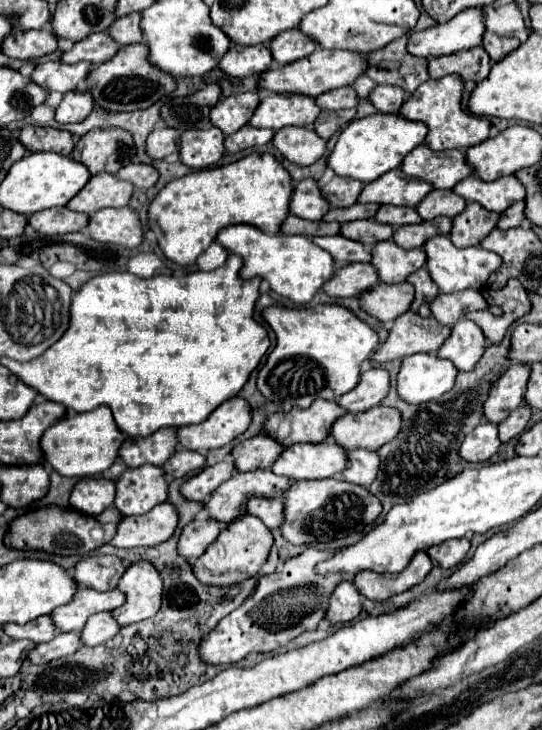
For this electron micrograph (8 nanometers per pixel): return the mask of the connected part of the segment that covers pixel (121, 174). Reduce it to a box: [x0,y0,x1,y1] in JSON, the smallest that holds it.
[117,163,159,189]

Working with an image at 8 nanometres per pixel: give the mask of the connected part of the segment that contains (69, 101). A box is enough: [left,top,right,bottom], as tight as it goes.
[55,91,93,123]

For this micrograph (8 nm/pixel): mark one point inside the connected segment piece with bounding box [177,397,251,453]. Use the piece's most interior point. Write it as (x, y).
(231, 418)

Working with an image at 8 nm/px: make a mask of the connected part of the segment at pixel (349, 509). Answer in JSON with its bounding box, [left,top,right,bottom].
[281,479,381,545]

